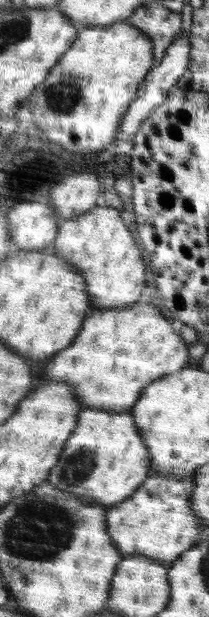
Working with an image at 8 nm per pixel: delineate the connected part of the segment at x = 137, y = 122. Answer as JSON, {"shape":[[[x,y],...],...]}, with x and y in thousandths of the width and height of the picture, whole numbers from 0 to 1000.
{"shape":[[[876,57],[852,58],[842,68],[799,81],[785,96],[770,97],[761,105],[732,110],[708,123],[708,130],[675,139],[665,154],[627,169],[632,172],[617,173],[612,183],[593,188],[593,194],[569,207],[560,207],[555,216],[565,216],[574,209],[574,214],[608,220],[617,230],[641,230],[646,219],[670,212],[675,201],[713,193],[722,183],[732,183],[751,173],[766,173],[789,160],[804,160],[809,149],[847,144],[856,130],[914,109],[904,105],[904,88],[914,88],[909,65],[885,63]]]}

